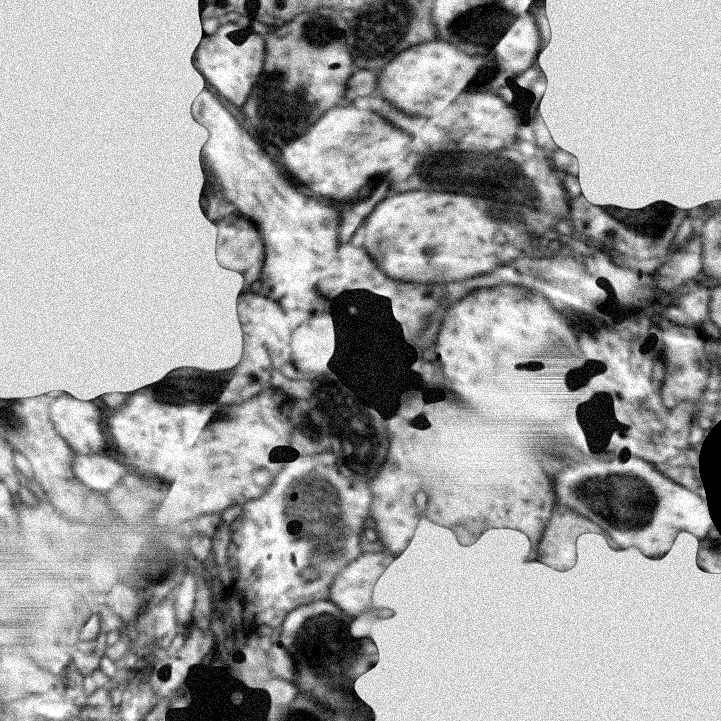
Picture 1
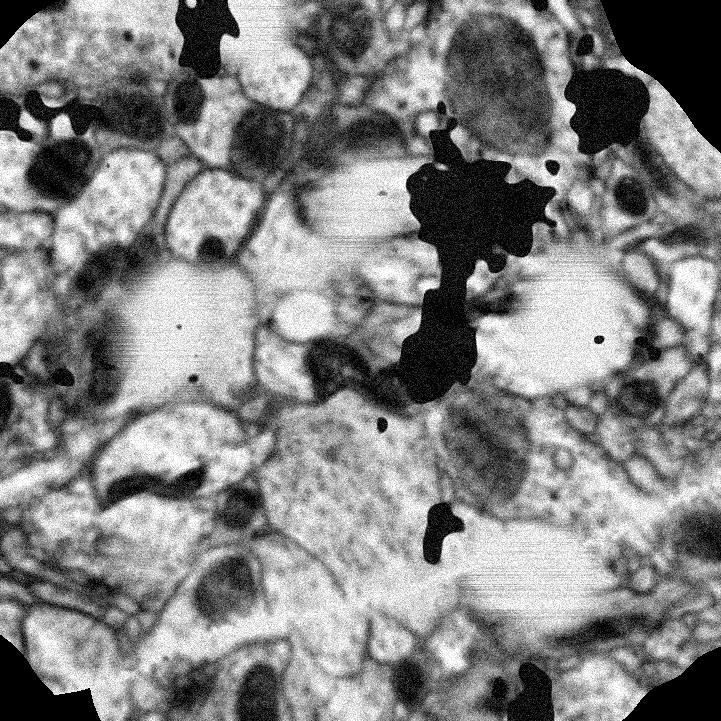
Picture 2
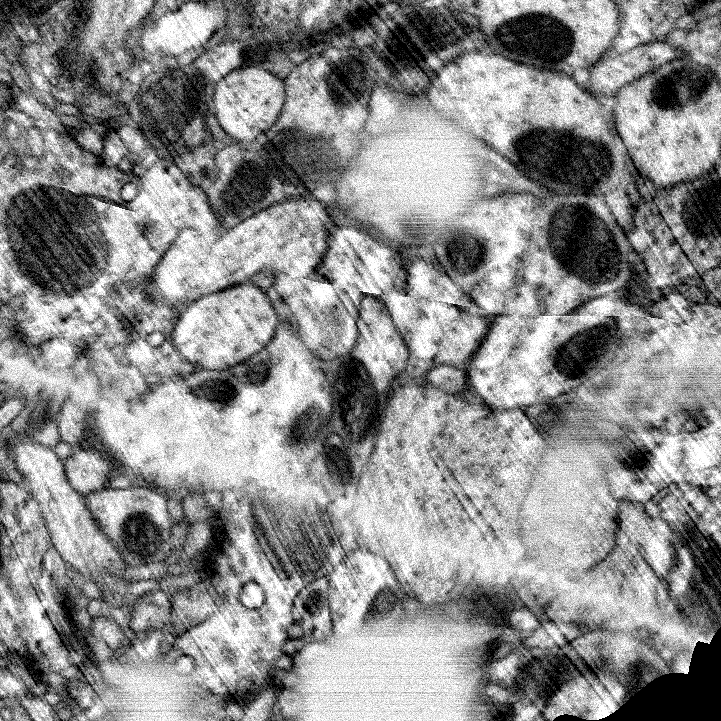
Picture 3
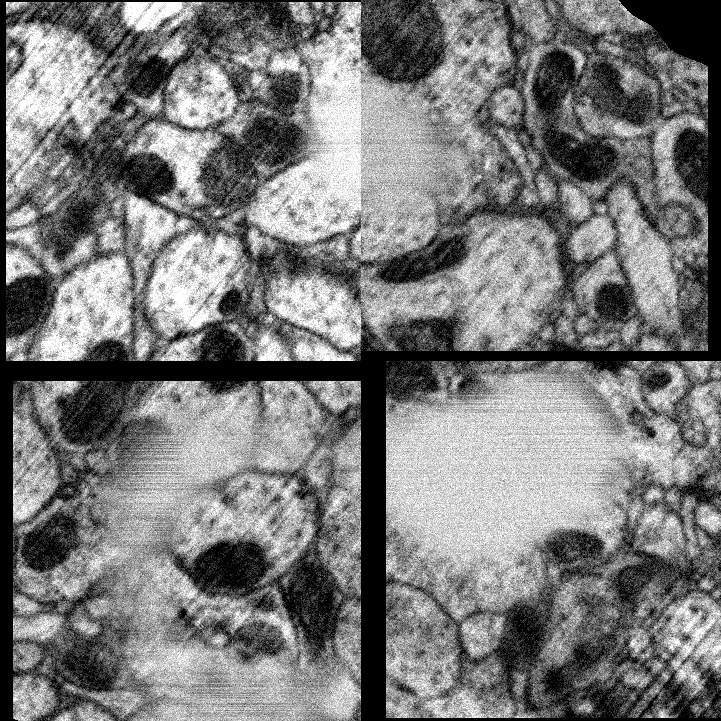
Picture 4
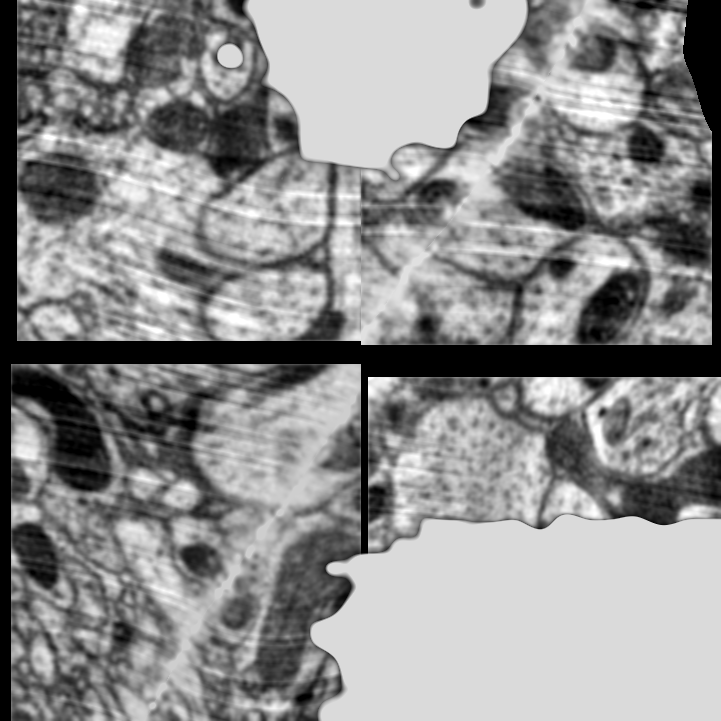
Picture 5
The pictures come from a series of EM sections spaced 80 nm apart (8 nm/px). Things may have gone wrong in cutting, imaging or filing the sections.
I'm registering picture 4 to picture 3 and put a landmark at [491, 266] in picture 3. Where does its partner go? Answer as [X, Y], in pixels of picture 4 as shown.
[224, 393]

